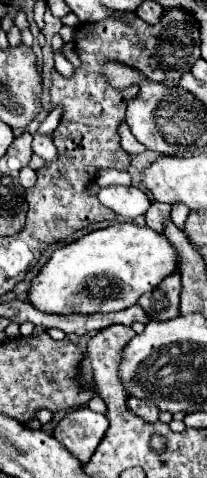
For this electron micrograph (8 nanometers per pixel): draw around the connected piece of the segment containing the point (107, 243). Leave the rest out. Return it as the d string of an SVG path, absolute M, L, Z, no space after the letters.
M132 222L112 224L56 248L50 260L32 278L28 302L40 312L62 316L118 312L134 306L144 292L156 288L176 264L178 254L162 234Z

